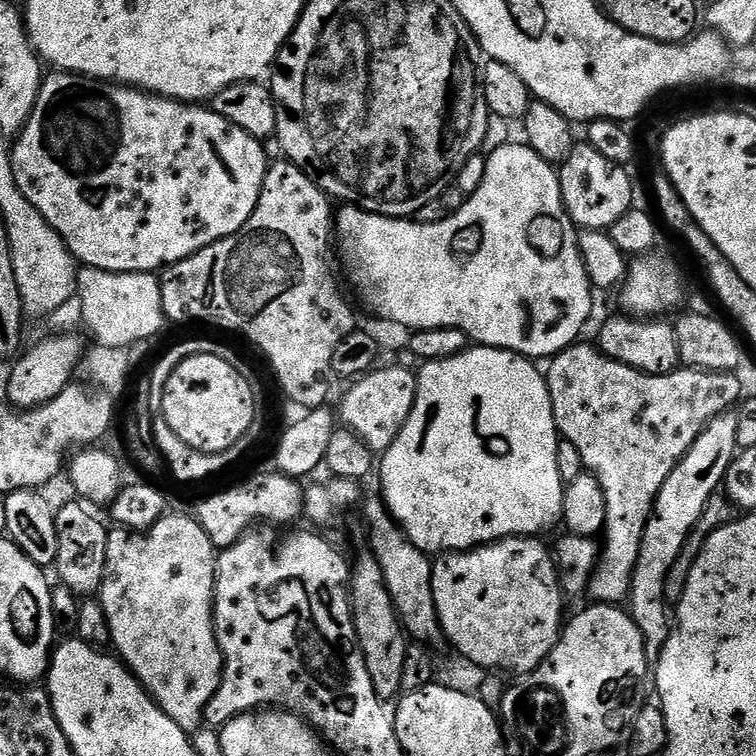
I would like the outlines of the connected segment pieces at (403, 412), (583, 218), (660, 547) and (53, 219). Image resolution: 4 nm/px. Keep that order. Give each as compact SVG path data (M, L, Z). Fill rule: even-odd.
M383 368L359 377L347 385L348 393L340 400L338 420L343 427L348 428L374 454L382 454L402 434L402 426L406 426L406 418L410 418L410 410L416 401L417 373L408 368Z
M587 142L573 143L572 152L559 165L560 189L562 202L566 206L568 216L577 229L598 228L611 230L614 222L622 218L634 206L632 200L632 180L627 171L614 166L594 146Z
M727 412L715 416L705 426L702 434L695 439L694 445L680 460L678 466L671 471L670 477L663 483L662 490L655 500L646 530L643 531L642 546L639 547L638 562L635 563L628 599L628 612L642 631L647 664L650 668L656 666L671 632L670 610L665 598L666 575L682 552L683 543L689 537L690 531L701 518L706 502L723 485L728 468L737 454L735 413Z
M56 70L51 74L53 76L45 75L41 79L38 102L34 102L34 110L26 126L11 145L12 169L19 190L34 209L42 214L49 226L61 236L73 258L83 267L94 267L106 272L156 274L169 264L190 258L198 250L218 242L223 236L233 236L254 214L268 173L270 157L264 153L265 145L246 130L242 130L237 124L229 124L226 118L222 118L222 114L196 102L169 100L166 96L156 95L155 92L145 92L106 80L94 80L74 72Z

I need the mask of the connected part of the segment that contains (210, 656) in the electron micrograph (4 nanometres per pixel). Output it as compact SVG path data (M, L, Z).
M192 514L164 515L147 532L116 526L108 533L106 570L98 593L110 626L115 655L138 677L154 703L189 734L196 734L202 728L204 711L210 698L214 698L224 673L224 656L216 641L214 619L217 555L218 549Z

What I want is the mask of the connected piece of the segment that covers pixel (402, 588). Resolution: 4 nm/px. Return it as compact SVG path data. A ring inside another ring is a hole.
M379 495L363 501L364 520L368 523L368 540L370 551L375 556L378 566L382 566L382 578L386 582L386 590L400 617L404 631L413 641L424 646L431 646L436 639L441 639L440 619L434 602L434 586L432 585L433 561L429 553L418 550L414 542L406 535L403 528L397 524L390 510L384 505Z

